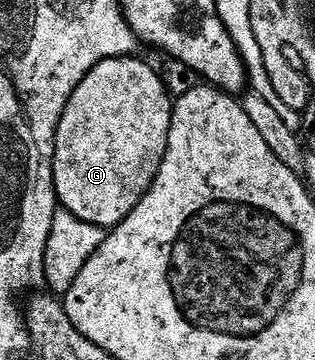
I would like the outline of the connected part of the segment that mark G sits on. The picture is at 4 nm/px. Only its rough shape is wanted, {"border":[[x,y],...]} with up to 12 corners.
{"border":[[102,60],[54,139],[58,203],[130,217],[170,141],[142,60]]}

